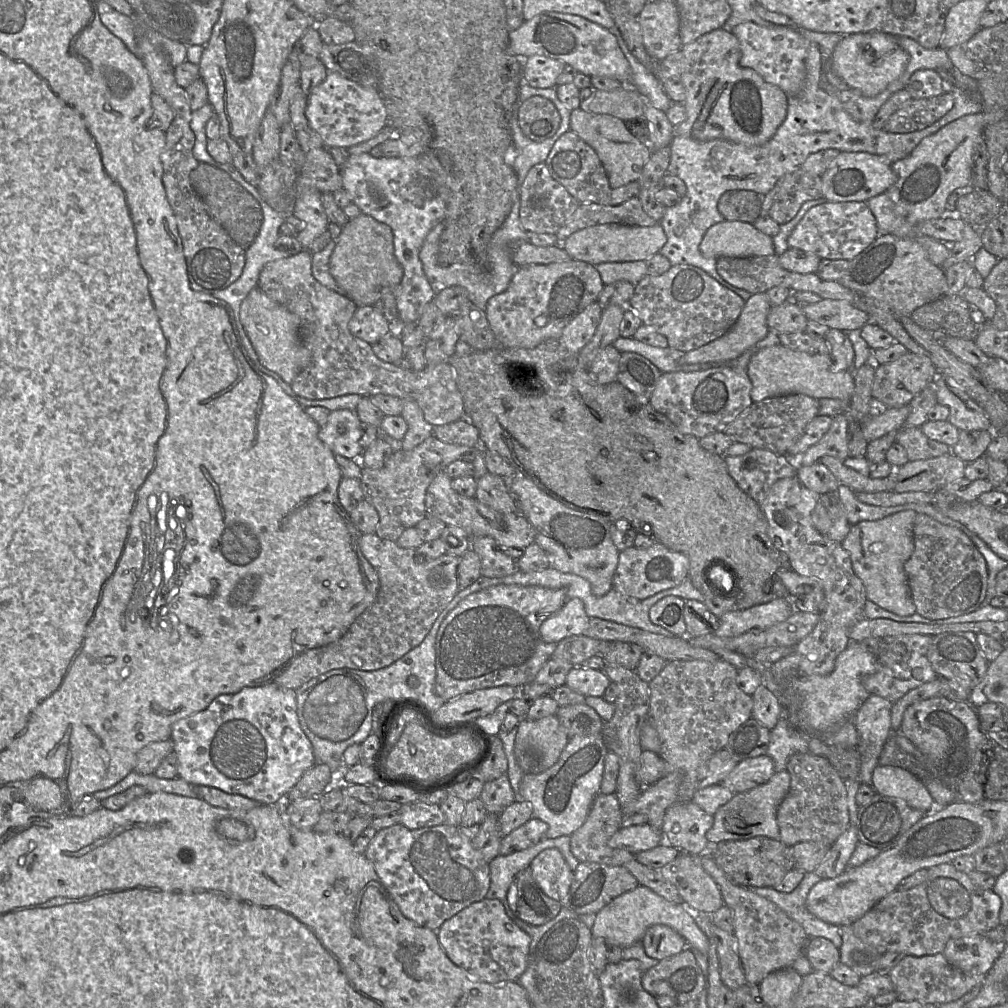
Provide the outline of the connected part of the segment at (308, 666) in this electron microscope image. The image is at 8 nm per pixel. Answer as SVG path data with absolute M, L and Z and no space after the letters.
M375 533L361 534L359 547L379 577L380 587L375 602L355 619L340 639L328 645L307 650L294 659L277 676L274 681L276 684L296 690L311 679L330 670L349 668L361 671L374 671L391 665L421 644L437 618L459 591L457 569L460 558L457 556L446 553L437 558L426 558L418 554L415 549L402 548L396 542L381 539Z

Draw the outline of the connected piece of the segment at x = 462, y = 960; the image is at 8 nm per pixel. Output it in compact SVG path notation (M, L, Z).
M484 898L472 903L446 920L437 936L449 959L481 981L490 984L516 981L526 969L531 938L506 915L497 899Z

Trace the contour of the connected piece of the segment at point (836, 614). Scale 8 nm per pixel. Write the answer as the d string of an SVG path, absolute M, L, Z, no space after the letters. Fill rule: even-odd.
M793 476L774 483L761 504L768 524L768 535L774 546L788 556L792 570L800 575L817 579L824 591L825 607L819 613L818 623L812 632L795 646L794 652L799 655L799 672L803 675L828 675L833 671L836 658L850 643L849 631L851 627L865 618L865 602L867 600L863 583L853 571L849 553L839 542L821 535L813 525L812 511L819 497L820 494L806 488L797 476Z

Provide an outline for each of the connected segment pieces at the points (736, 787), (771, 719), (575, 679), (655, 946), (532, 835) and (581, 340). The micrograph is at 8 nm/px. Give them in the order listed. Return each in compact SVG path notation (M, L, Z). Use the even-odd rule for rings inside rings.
M763 754L740 761L721 784L733 793L744 792L764 784L774 773L772 758Z
M765 684L760 685L752 696L754 717L770 731L785 715L779 694L774 694Z
M574 666L567 674L566 685L585 696L602 697L611 683L603 670Z
M663 924L650 926L640 943L645 953L657 960L676 955L687 948L685 939L677 931Z
M532 817L525 824L502 837L499 855L509 855L537 844L544 838L547 829L545 822Z
M598 301L587 306L564 329L560 342L568 350L579 353L592 339L601 320L602 308Z

